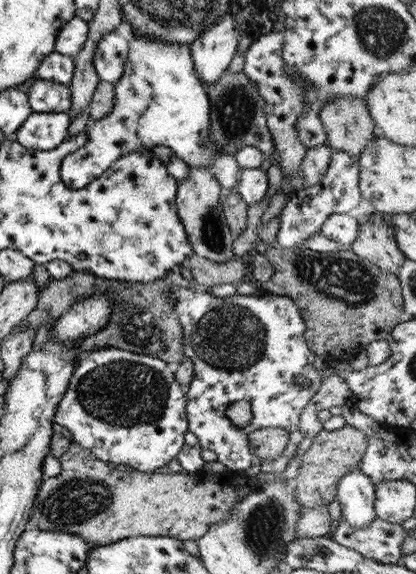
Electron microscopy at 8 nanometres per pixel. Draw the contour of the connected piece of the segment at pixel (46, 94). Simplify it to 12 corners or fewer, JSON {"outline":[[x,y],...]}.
{"outline":[[38,79],[27,99],[33,112],[68,112],[69,85]]}

